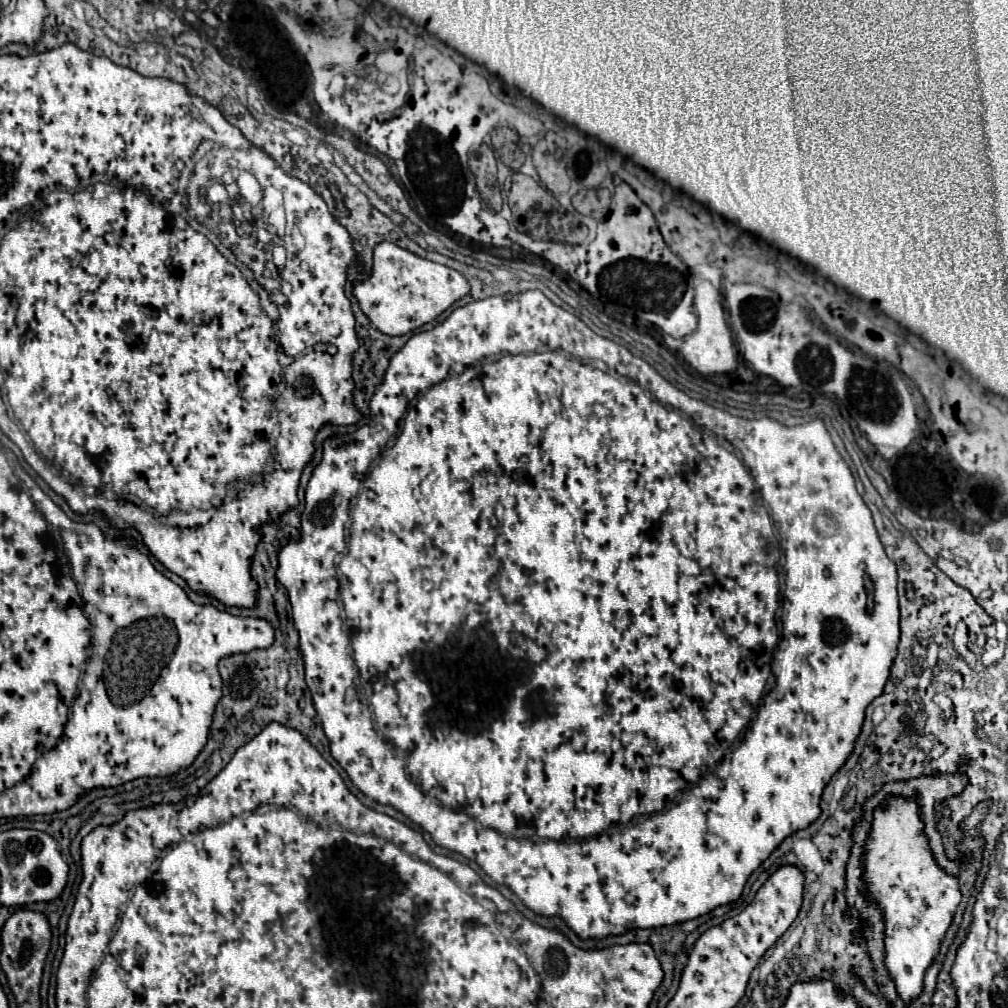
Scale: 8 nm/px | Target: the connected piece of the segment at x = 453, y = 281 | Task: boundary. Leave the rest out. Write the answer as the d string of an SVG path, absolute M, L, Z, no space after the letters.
M379 243L373 251L373 275L353 287L361 311L385 335L411 333L439 317L455 301L469 293L467 279L445 265L421 259L393 243Z

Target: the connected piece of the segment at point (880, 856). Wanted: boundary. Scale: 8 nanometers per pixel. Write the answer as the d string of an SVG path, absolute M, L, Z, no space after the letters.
M891 797L889 805L881 811L875 811L873 819L873 829L871 837L867 841L867 853L865 853L865 879L869 883L869 893L881 907L885 909L885 947L887 947L887 957L885 965L889 969L889 975L893 977L897 985L897 993L901 999L909 1005L911 999L919 997L923 991L923 975L927 967L931 965L933 957L939 951L939 941L943 939L953 913L961 901L959 885L955 877L945 875L933 861L927 839L921 833L923 823L919 821L919 807L913 801L901 799L901 797Z

